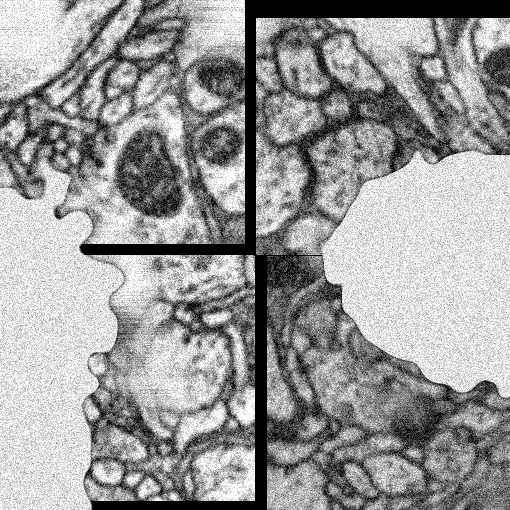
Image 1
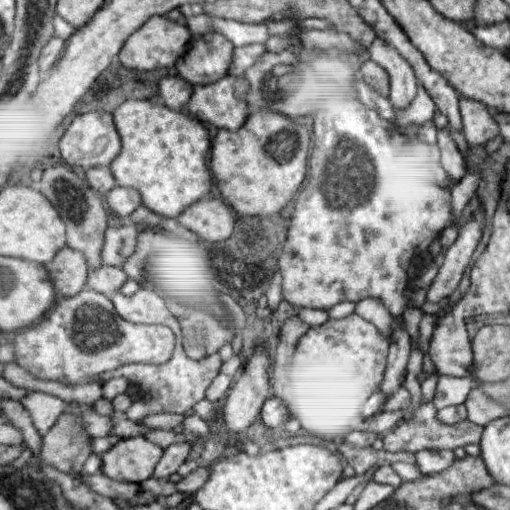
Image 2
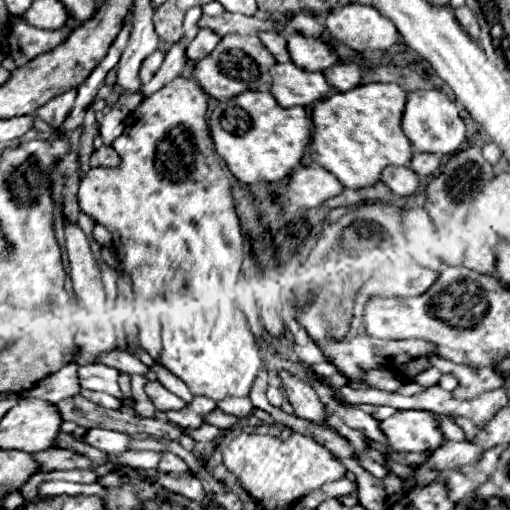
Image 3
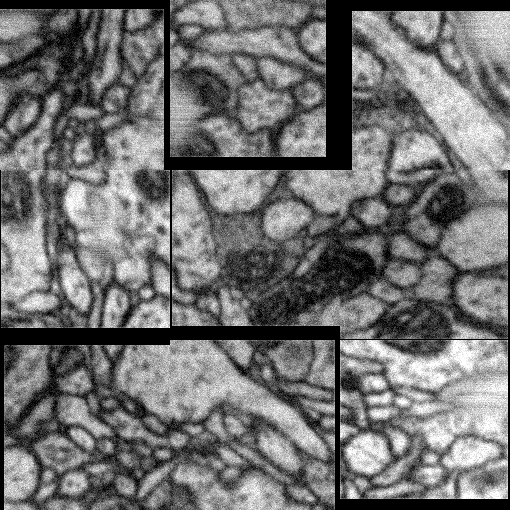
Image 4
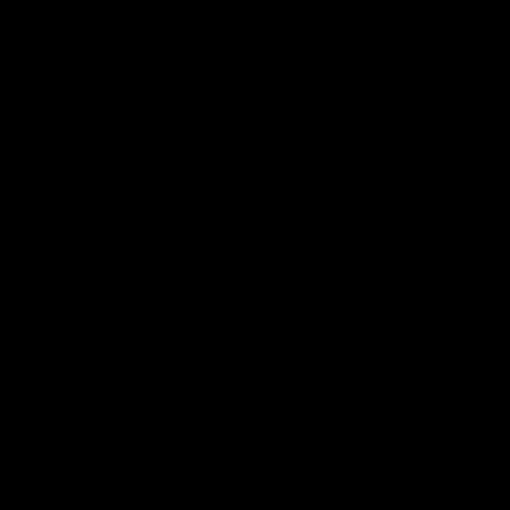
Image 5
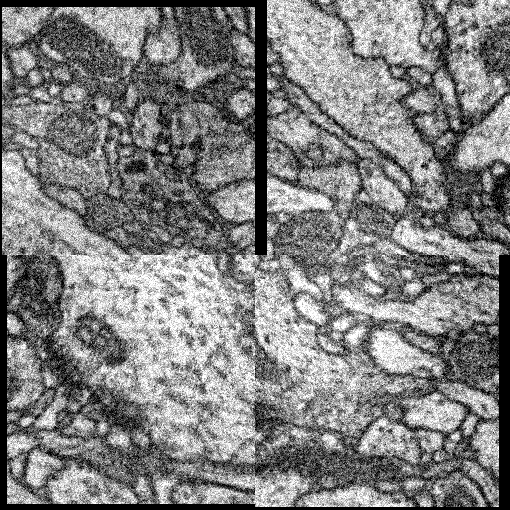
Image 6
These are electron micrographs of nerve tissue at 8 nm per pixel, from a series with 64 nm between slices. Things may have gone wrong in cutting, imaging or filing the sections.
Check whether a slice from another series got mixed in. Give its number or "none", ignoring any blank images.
6

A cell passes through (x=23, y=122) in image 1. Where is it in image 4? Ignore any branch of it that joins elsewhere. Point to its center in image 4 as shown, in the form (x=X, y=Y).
(x=22, y=117)

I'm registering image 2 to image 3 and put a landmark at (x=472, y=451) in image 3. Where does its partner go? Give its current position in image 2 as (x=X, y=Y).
(x=82, y=479)

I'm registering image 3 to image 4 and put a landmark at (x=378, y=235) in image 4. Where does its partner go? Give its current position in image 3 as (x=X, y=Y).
(x=404, y=207)

